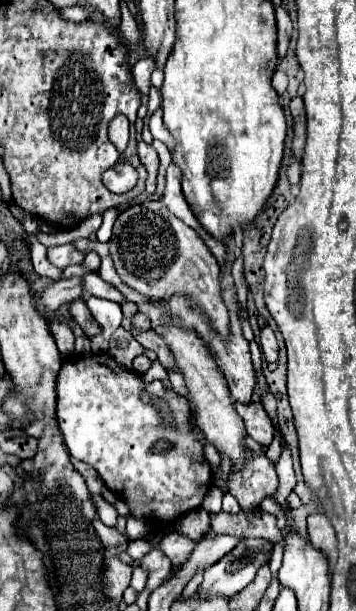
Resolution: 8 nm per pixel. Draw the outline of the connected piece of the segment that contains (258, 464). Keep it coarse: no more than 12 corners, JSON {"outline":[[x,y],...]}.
{"outline":[[246,451],[228,491],[242,509],[274,493],[278,475],[266,455]]}

